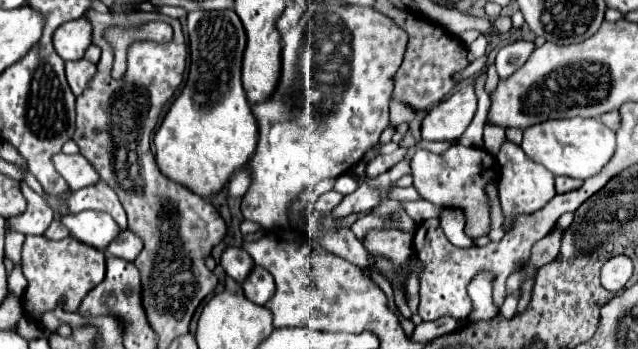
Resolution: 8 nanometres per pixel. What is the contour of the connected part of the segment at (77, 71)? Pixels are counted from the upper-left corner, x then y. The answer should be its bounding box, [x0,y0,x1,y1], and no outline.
[65,60,97,96]

